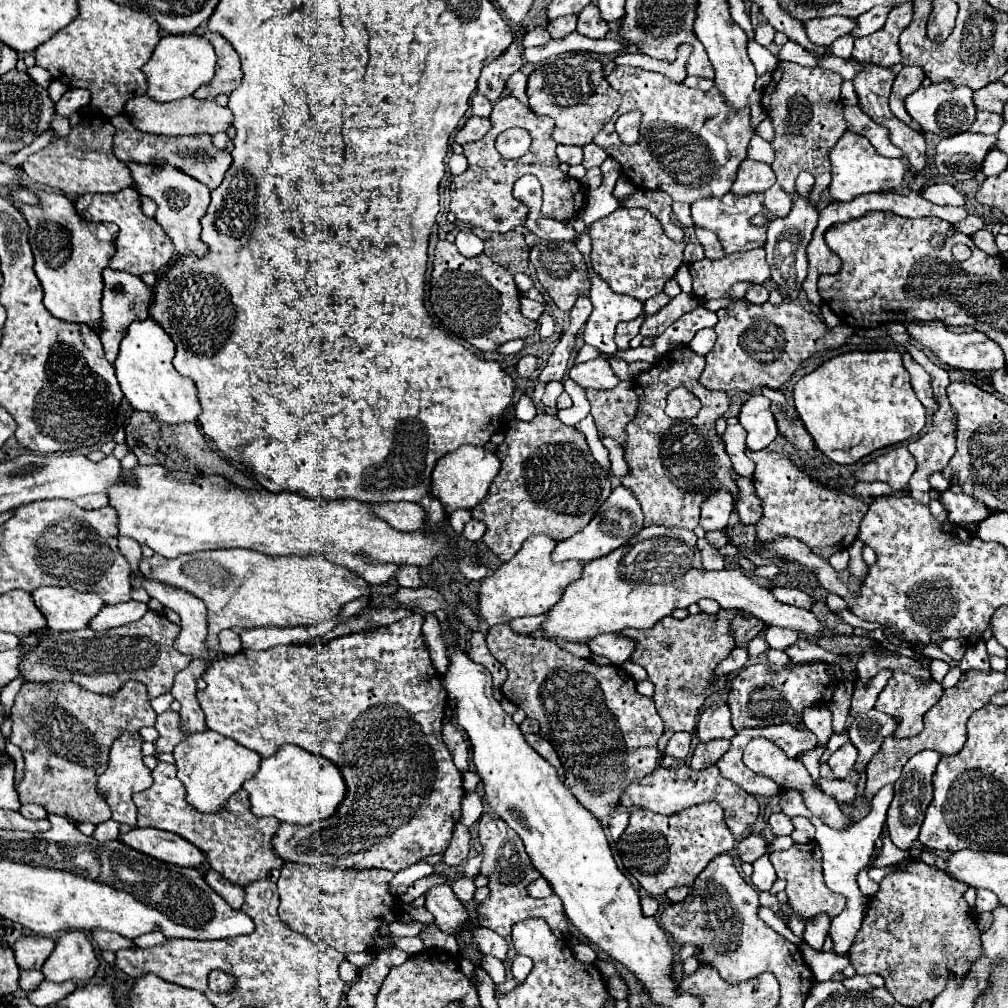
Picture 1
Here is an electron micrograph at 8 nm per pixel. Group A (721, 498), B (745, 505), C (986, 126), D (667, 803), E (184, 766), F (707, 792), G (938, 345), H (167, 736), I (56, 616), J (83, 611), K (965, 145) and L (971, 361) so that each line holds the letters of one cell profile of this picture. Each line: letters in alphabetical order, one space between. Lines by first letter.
A
B
C
D F
E
G L
H
I J
K

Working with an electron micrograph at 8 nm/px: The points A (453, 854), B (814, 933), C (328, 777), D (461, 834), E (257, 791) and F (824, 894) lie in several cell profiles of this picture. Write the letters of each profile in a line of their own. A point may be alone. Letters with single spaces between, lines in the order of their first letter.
A D
B
C E
F

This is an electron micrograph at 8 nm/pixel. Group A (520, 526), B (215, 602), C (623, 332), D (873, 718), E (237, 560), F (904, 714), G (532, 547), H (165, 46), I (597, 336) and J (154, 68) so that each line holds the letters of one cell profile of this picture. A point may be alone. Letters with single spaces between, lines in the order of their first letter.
A
B E
C
D
F
G
H J
I

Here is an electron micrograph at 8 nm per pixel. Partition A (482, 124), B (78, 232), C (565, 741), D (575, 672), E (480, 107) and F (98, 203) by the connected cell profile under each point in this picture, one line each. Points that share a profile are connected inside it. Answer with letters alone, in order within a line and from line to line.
A
B
C D
E
F

